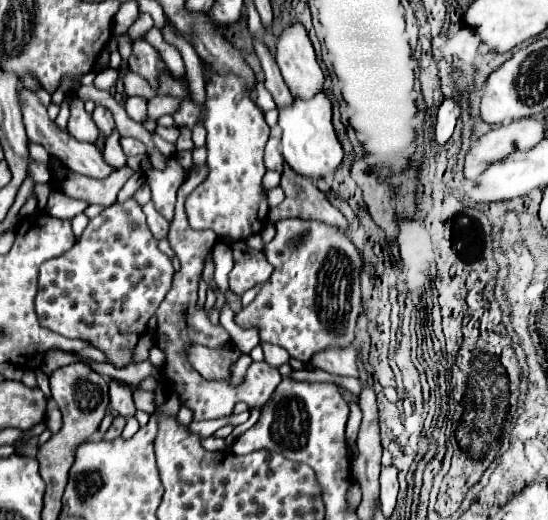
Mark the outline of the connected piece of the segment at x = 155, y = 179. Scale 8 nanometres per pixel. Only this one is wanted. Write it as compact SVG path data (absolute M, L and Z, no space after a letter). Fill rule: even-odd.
M171 156L171 158L167 158L163 170L151 168L143 176L151 188L151 202L155 204L159 214L163 214L171 222L173 208L175 208L175 194L185 180L183 166L177 162L175 156Z

